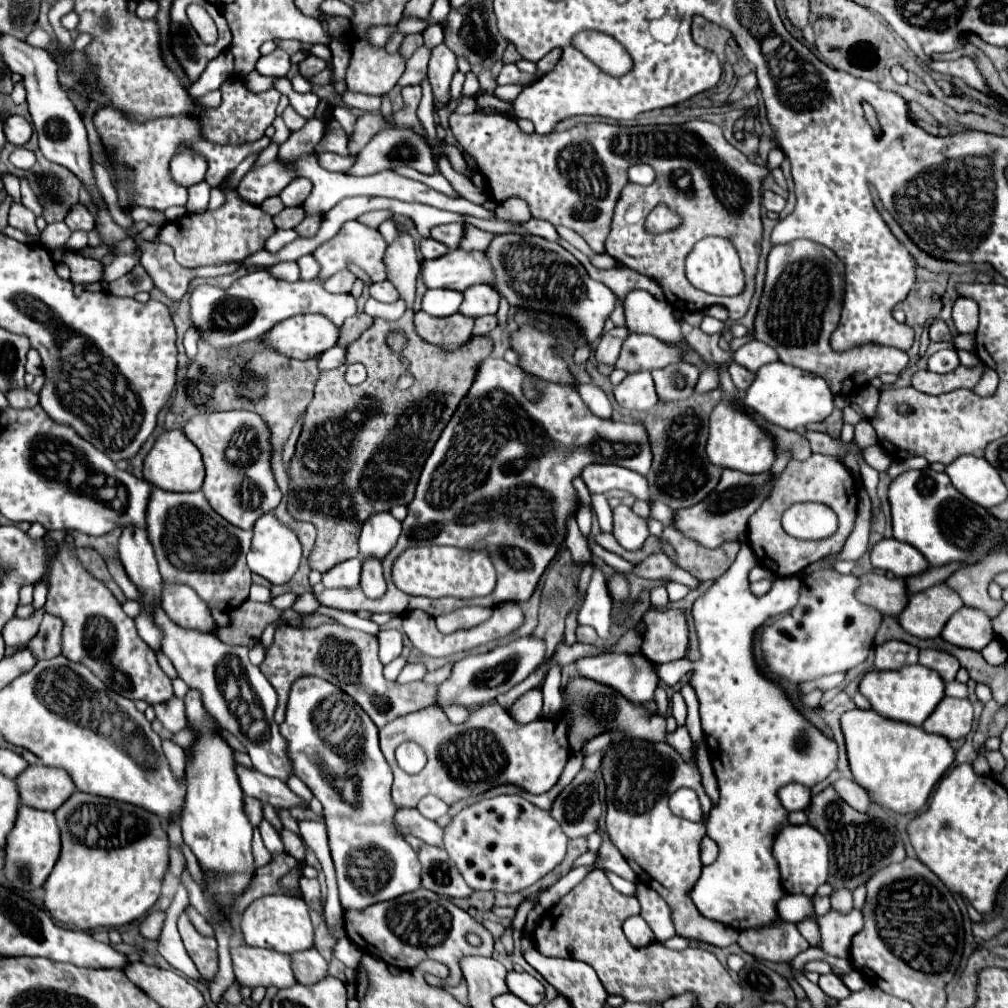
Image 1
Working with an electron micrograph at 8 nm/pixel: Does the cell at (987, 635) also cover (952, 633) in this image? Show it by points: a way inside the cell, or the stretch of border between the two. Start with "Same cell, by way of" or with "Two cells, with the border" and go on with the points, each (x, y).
Same cell, by way of (974, 641)

